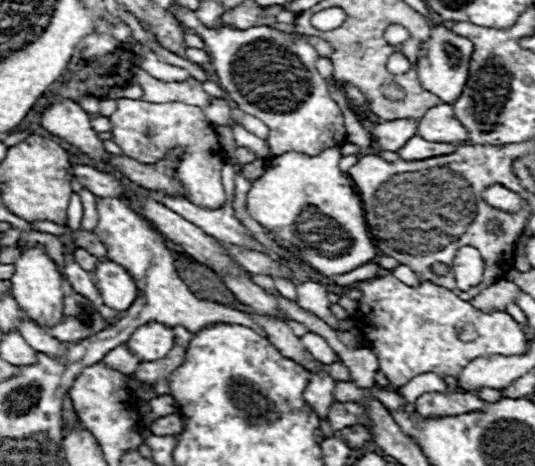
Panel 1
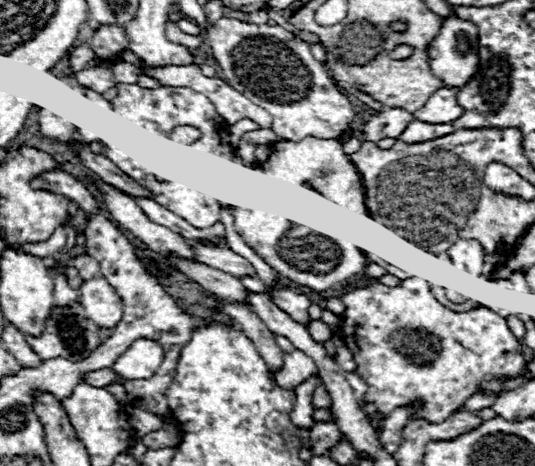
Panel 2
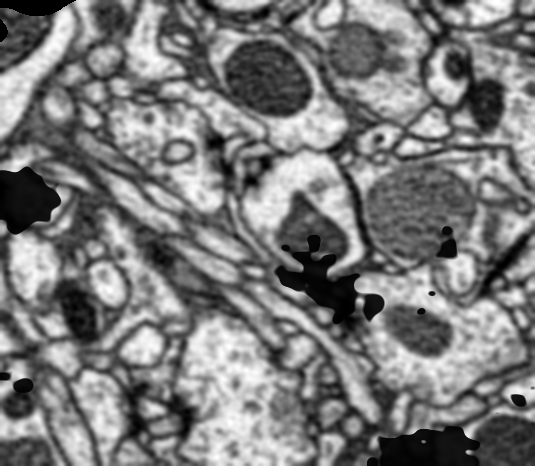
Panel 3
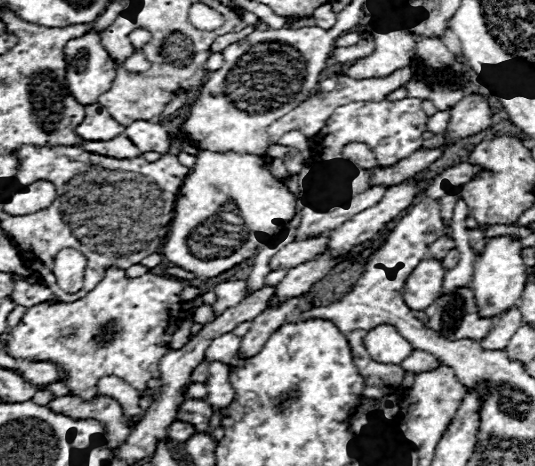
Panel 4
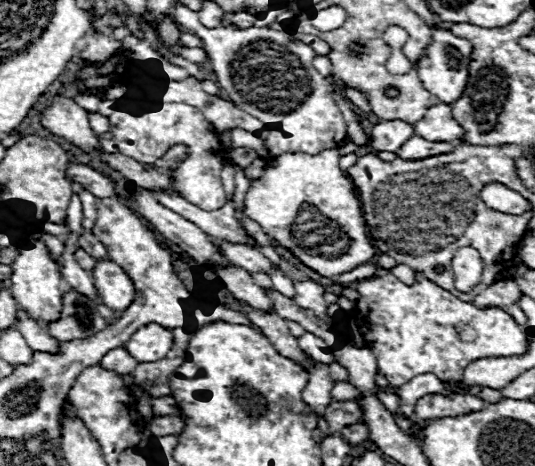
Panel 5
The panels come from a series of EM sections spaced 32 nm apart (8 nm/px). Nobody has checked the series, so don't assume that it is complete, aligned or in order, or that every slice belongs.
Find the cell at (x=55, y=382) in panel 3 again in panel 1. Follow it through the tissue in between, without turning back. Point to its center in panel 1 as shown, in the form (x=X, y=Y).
(x=84, y=453)

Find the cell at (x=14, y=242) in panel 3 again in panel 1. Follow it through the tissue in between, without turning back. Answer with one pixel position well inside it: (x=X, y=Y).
(x=37, y=287)

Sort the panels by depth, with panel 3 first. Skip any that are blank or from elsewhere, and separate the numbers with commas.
3, 2, 4, 5, 1

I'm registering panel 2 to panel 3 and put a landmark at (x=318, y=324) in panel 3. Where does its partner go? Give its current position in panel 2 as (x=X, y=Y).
(x=311, y=341)

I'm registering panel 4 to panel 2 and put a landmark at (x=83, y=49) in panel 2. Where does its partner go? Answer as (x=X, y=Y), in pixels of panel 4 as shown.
(x=457, y=65)

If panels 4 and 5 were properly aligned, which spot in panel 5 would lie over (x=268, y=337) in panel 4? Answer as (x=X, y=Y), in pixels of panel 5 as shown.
(x=266, y=337)

